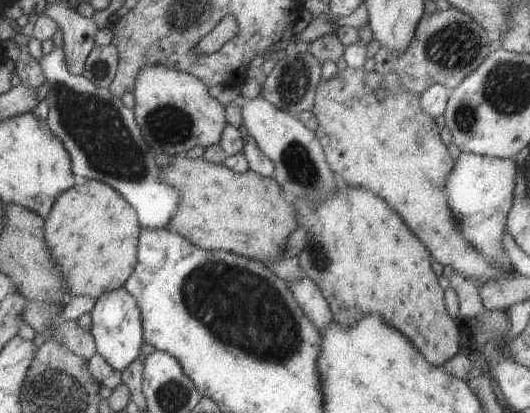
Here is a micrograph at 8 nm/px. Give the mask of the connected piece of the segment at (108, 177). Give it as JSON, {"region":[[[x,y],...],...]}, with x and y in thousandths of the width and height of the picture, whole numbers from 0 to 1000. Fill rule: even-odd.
{"region":[[[119,111],[102,114],[96,126],[81,133],[74,160],[81,172],[85,196],[94,201],[94,220],[85,232],[92,266],[85,283],[94,317],[117,344],[134,390],[134,412],[145,436],[166,431],[206,448],[221,462],[257,513],[266,552],[309,552],[323,533],[332,499],[338,494],[338,467],[332,455],[300,438],[300,404],[291,395],[291,368],[272,341],[255,278],[238,262],[226,235],[213,232],[206,213],[185,211],[158,184],[138,184],[121,150]]]}

